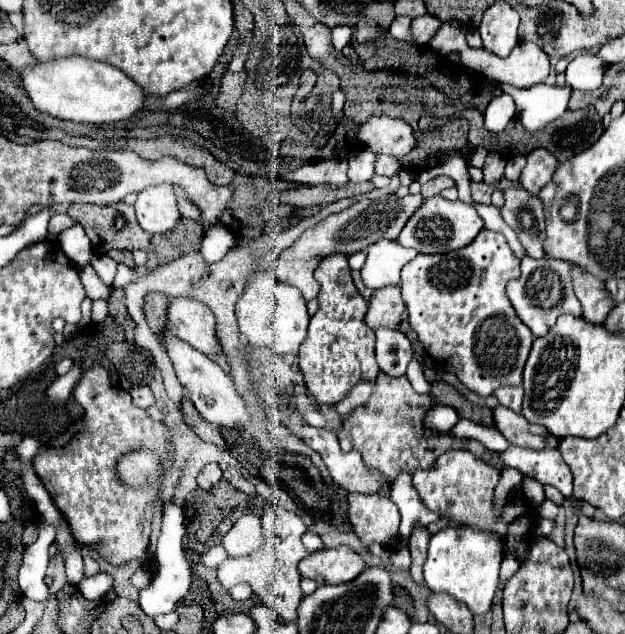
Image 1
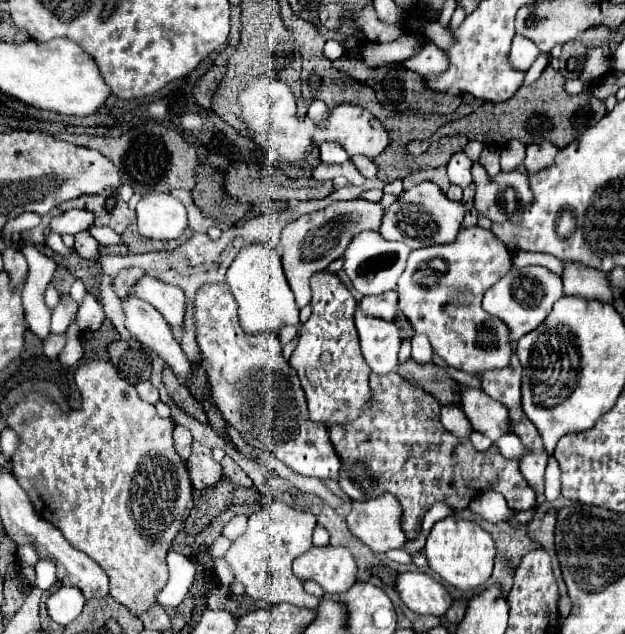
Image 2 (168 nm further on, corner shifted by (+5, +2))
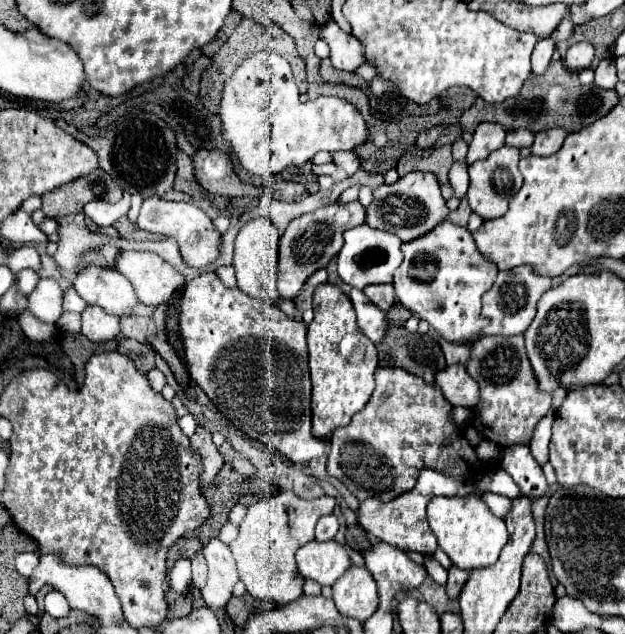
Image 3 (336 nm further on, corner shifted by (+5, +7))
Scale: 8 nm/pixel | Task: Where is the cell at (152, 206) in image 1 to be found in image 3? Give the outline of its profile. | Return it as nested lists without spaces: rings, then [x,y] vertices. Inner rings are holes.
[[[156,196],[146,198],[142,208],[140,208],[140,216],[138,216],[136,224],[142,230],[174,238],[180,246],[180,254],[184,256],[184,260],[192,268],[204,268],[220,256],[222,234],[212,224],[212,218],[206,212],[202,212],[200,208],[196,208],[194,204],[190,204],[190,202],[168,202],[168,200],[156,198]]]

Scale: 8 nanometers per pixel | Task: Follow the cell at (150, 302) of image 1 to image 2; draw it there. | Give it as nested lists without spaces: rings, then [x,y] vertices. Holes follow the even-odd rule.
[[[128,269],[116,277],[114,285],[116,285],[116,293],[120,295],[120,299],[128,299],[134,293],[134,283],[138,283],[142,273],[144,273],[142,269]]]

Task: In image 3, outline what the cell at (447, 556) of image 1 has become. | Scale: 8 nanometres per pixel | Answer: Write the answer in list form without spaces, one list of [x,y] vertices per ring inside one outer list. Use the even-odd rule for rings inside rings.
[[[436,496],[428,504],[428,522],[438,538],[438,546],[450,556],[452,564],[464,570],[474,570],[478,566],[492,566],[504,544],[508,542],[508,530],[502,518],[494,516],[482,498],[446,498]]]

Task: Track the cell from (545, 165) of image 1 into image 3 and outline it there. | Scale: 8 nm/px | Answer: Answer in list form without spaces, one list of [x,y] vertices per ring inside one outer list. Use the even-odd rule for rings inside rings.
[[[540,130],[540,134],[536,134],[536,140],[532,144],[532,154],[536,156],[552,156],[560,150],[560,146],[564,144],[568,132],[566,130]]]

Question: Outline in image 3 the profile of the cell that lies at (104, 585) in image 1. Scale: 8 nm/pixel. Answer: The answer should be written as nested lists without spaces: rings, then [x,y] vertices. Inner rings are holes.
[[[52,590],[52,592],[46,594],[46,598],[44,598],[44,608],[46,608],[46,612],[48,612],[50,616],[54,616],[54,618],[62,618],[62,616],[66,616],[66,614],[70,612],[70,606],[68,606],[66,598],[64,598],[58,590]]]

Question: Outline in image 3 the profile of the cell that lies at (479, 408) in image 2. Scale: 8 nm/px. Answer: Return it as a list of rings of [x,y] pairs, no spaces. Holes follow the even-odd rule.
[[[450,364],[440,370],[440,374],[436,374],[436,384],[452,406],[472,408],[478,402],[478,384],[468,376],[464,364]]]

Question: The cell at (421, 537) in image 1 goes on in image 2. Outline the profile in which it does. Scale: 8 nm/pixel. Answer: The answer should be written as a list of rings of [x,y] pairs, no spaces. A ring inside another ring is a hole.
[[[398,373],[390,375],[370,375],[370,389],[372,399],[370,405],[350,423],[330,425],[330,441],[336,453],[342,457],[342,471],[340,471],[340,489],[354,501],[366,501],[378,497],[382,493],[392,493],[402,505],[402,527],[410,541],[416,541],[422,531],[424,513],[438,501],[444,501],[452,509],[466,509],[468,503],[484,491],[496,491],[506,497],[508,507],[526,511],[536,505],[536,493],[526,483],[520,473],[518,459],[506,459],[496,445],[488,451],[478,453],[468,439],[460,439],[446,431],[440,423],[440,403],[420,387],[414,387]]]

